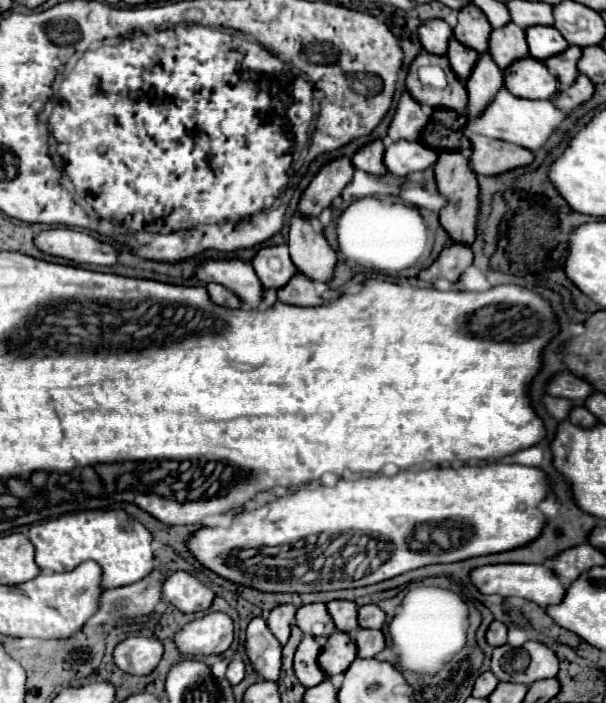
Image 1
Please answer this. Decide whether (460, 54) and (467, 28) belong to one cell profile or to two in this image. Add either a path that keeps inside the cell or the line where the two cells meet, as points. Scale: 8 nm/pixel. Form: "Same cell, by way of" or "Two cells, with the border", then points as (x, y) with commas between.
Two cells, with the border (453, 36), (458, 41), (460, 41), (462, 45), (467, 45), (468, 47), (471, 47), (472, 49), (474, 49), (474, 51), (477, 51), (479, 54)

